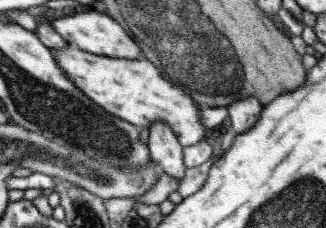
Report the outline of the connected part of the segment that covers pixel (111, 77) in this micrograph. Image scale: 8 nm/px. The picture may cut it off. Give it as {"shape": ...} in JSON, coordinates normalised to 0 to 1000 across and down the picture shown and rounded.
{"shape":[[[215,197],[196,219],[153,211],[153,224],[227,377],[337,500],[451,570],[466,535],[491,526],[528,561],[546,627],[561,645],[607,632],[613,614],[632,610],[638,561],[626,557],[613,522],[613,461],[552,382],[512,360],[454,259],[337,254],[276,237]]]}

